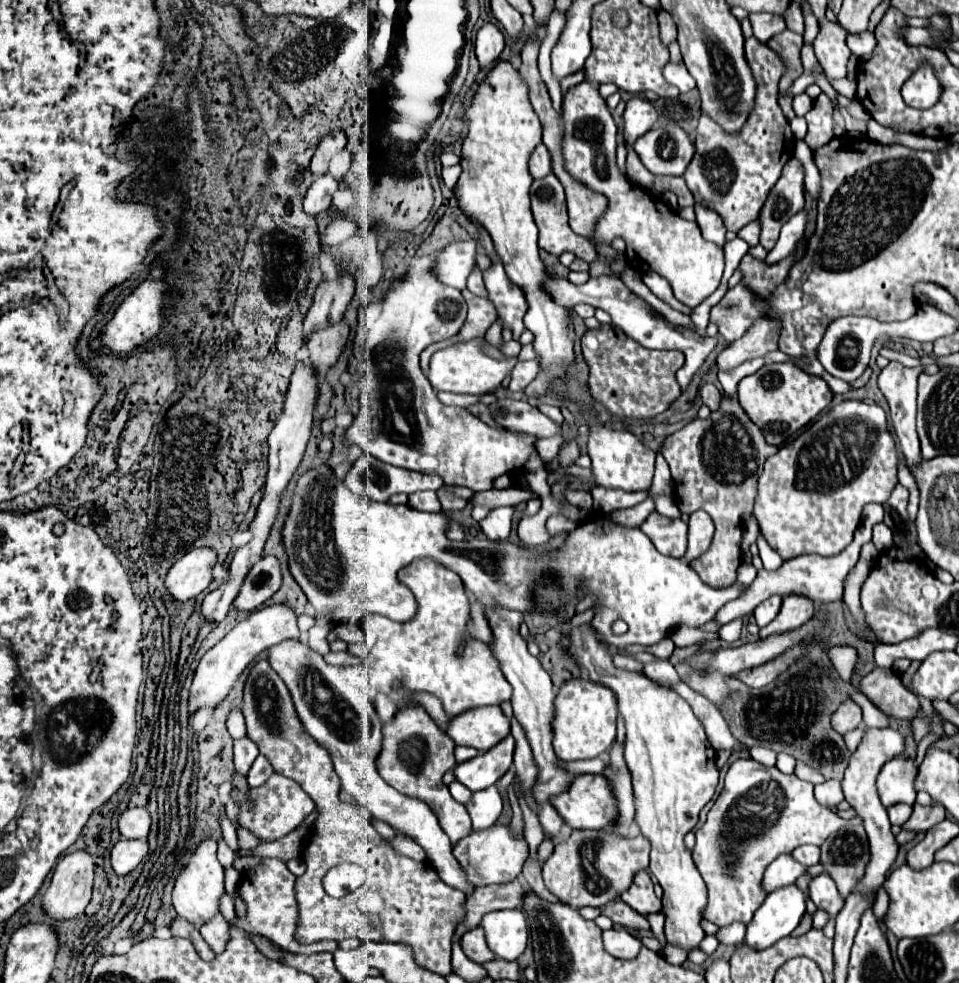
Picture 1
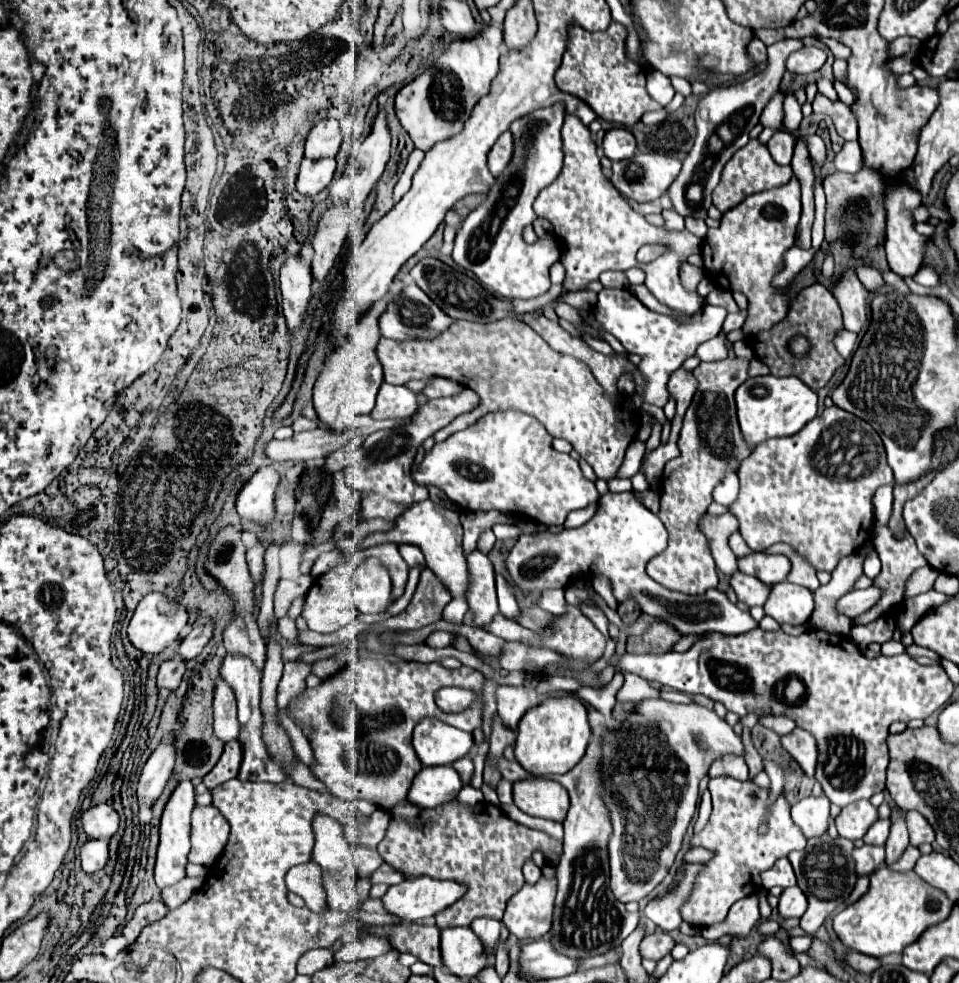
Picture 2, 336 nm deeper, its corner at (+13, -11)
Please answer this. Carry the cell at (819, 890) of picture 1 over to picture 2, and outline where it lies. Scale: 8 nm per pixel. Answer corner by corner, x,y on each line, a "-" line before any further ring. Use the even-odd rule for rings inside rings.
790,886
782,892
780,896
780,904
778,904
778,912
784,918
800,918
808,908
806,896
802,894
802,890
798,886

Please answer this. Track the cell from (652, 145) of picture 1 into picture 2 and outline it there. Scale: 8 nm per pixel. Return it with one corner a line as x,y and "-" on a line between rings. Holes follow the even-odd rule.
664,152
634,154
628,160
612,164
612,184
620,194
636,202
658,200
674,182
682,162

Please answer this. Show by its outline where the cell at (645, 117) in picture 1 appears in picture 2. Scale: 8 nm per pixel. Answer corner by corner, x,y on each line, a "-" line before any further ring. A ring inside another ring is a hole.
612,128
604,136
604,154
614,162
614,160
624,160
632,158
636,150
636,140
630,130
626,128

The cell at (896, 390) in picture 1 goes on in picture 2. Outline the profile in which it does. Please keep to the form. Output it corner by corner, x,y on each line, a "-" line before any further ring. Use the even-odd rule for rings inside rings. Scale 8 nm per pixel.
846,272
844,278
832,286
832,294
836,296
842,314
844,314
844,328
860,334
868,328
868,312
870,300
868,290
856,278
854,272

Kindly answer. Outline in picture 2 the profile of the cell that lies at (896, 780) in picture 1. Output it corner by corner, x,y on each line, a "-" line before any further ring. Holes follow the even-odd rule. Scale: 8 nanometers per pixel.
856,800
842,808
836,818
836,828
842,838
858,840
864,838
864,832
878,820
878,808
870,800

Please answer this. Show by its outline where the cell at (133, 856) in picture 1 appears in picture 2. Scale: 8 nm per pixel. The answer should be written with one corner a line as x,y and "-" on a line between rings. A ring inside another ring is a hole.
88,840
80,850
82,870
94,874
108,864
108,842
106,840

